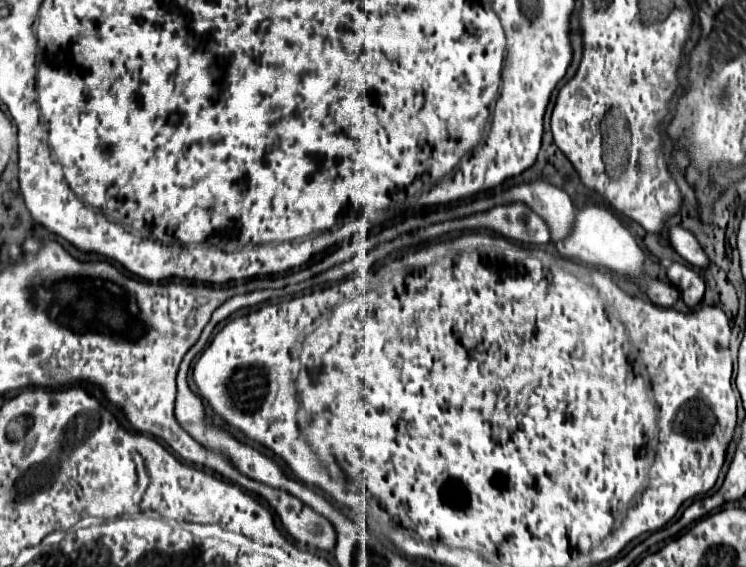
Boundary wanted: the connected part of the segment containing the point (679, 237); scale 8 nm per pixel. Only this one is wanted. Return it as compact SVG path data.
M671 227L669 229L669 243L687 263L691 263L695 267L707 267L709 265L707 255L703 253L701 245L697 243L697 239L691 231L687 231L683 227Z

